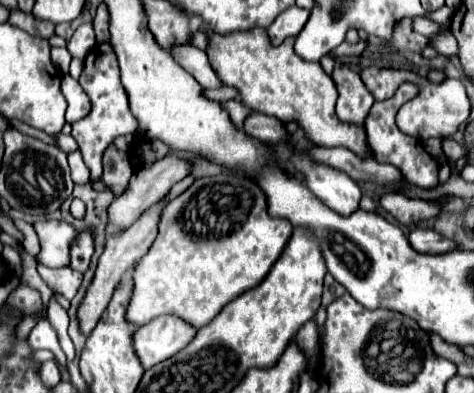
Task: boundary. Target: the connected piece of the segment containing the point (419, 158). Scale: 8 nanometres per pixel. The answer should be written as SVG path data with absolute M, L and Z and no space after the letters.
M402 82L400 84L400 90L396 90L396 94L390 98L390 100L382 100L382 102L374 102L374 106L370 108L368 116L366 116L366 122L364 122L364 128L366 128L366 134L368 134L368 144L374 152L374 158L378 162L384 162L384 164L394 164L400 168L402 176L414 184L414 186L420 186L420 188L434 188L438 184L438 164L432 156L426 154L422 142L418 138L410 138L408 134L400 132L396 122L394 122L394 116L396 116L396 110L416 98L418 94L418 86L414 82Z

